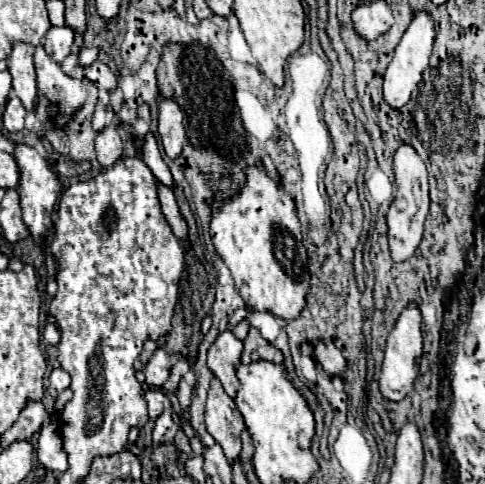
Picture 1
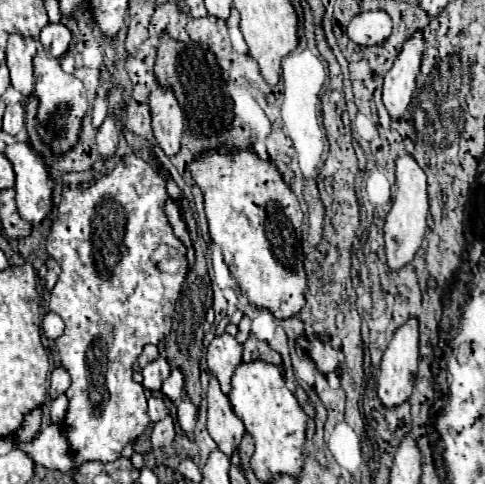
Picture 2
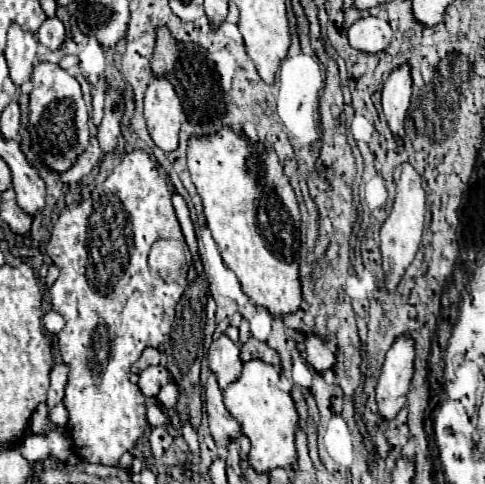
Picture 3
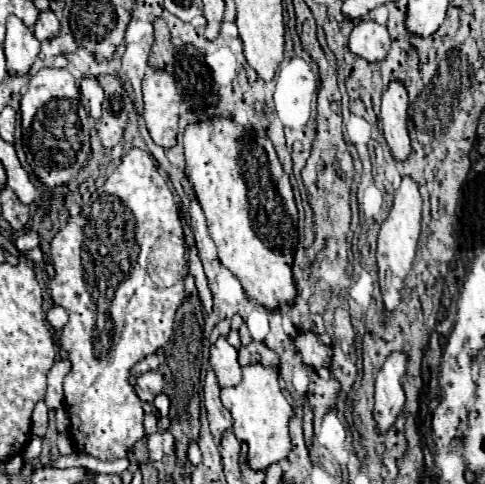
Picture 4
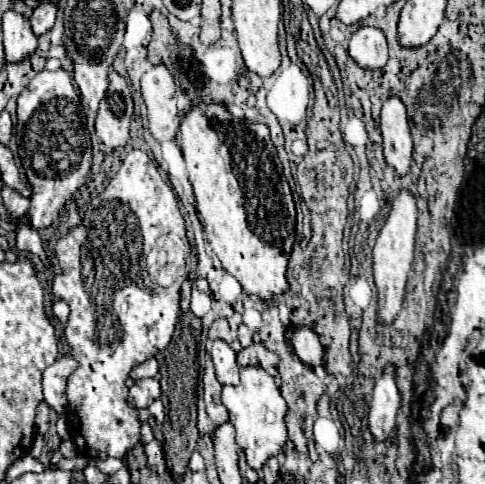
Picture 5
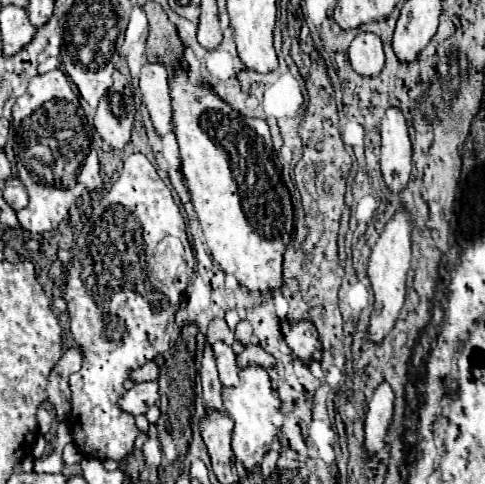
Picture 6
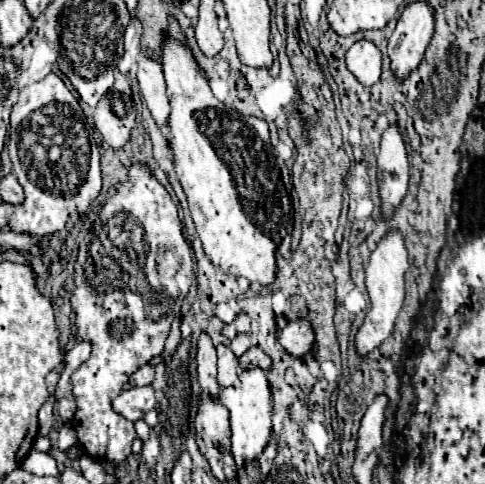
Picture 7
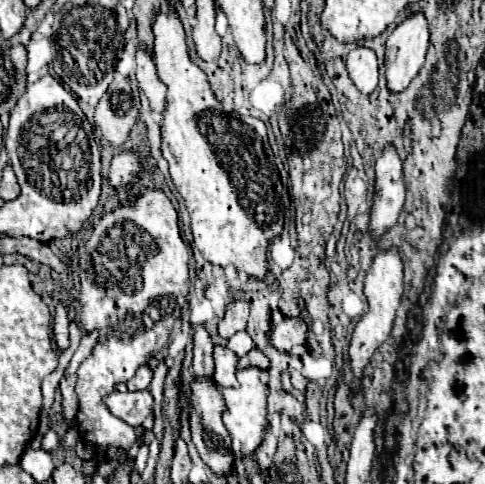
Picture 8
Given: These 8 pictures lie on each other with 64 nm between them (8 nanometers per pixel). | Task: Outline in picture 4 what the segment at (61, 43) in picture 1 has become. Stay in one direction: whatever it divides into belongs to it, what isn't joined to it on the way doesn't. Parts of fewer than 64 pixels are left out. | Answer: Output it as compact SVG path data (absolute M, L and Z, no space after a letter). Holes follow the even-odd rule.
M46 10L40 14L40 20L36 22L36 28L34 28L34 36L44 42L44 40L52 40L60 34L60 22L56 18L56 14L52 10Z

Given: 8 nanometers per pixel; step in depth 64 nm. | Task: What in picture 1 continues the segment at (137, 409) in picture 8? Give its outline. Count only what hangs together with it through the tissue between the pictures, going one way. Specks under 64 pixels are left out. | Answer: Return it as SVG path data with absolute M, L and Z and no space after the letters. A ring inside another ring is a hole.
M158 348L150 362L144 368L146 374L146 384L154 386L154 388L162 388L162 384L168 380L170 376L170 354L164 348Z

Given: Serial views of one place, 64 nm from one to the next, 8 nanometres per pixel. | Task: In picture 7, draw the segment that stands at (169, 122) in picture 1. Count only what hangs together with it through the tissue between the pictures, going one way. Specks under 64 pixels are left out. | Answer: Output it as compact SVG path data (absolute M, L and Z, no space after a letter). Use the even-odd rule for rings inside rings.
M142 58L138 64L138 82L140 82L140 94L156 120L156 124L162 128L168 122L170 116L170 104L166 96L166 82L162 74L162 64L154 62L150 58Z

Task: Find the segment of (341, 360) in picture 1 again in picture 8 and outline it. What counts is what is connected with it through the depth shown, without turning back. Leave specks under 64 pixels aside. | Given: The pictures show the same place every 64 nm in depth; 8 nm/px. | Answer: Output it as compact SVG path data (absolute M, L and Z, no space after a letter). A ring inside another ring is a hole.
M284 318L284 322L274 324L270 340L278 350L290 352L294 346L304 346L308 340L308 326L300 318Z

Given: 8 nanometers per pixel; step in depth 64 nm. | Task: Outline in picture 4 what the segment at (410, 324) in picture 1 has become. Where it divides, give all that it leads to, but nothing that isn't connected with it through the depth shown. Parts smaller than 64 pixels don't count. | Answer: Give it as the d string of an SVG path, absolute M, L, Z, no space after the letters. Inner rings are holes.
M392 352L376 376L376 406L374 418L384 434L404 408L406 396L402 390L402 378L406 376L408 356L404 352Z

